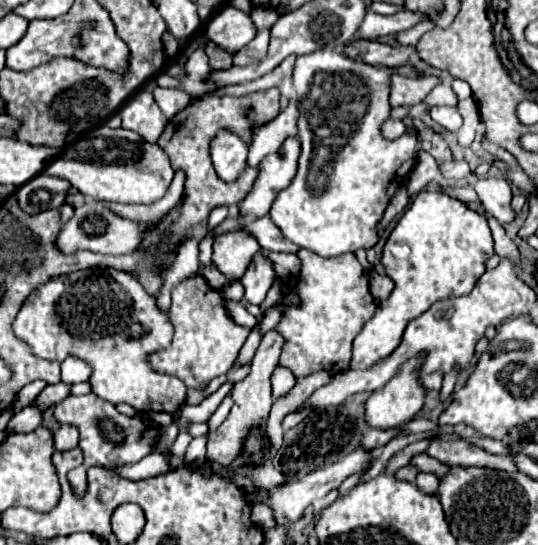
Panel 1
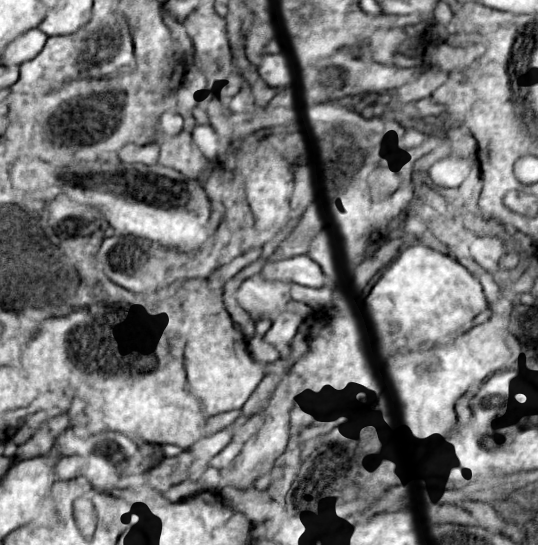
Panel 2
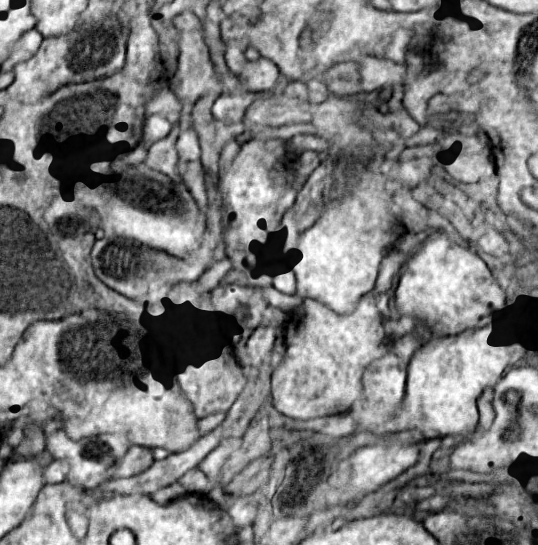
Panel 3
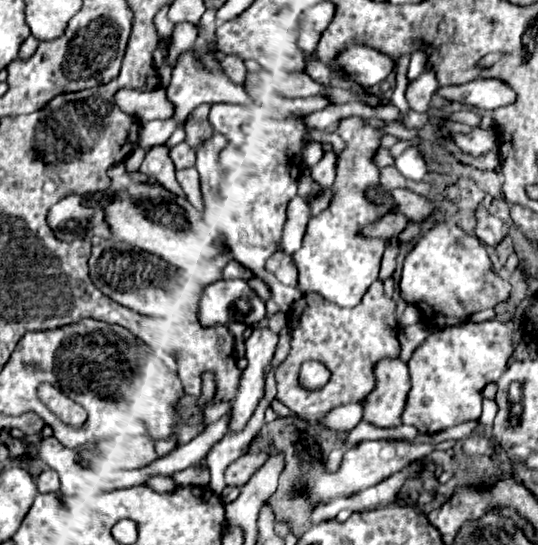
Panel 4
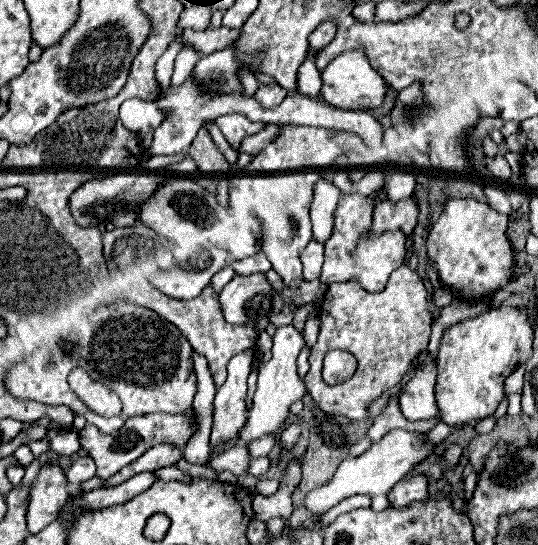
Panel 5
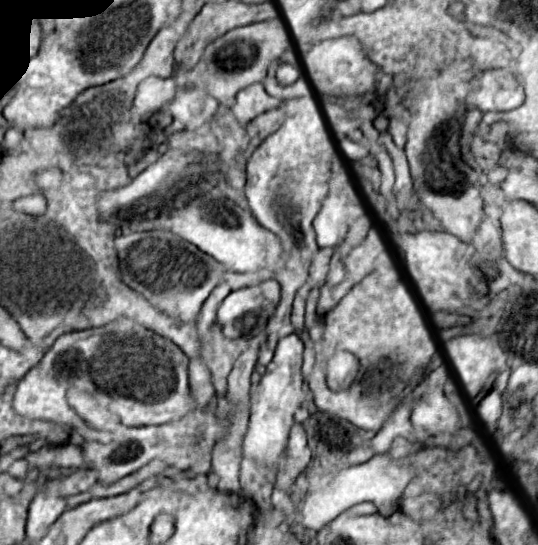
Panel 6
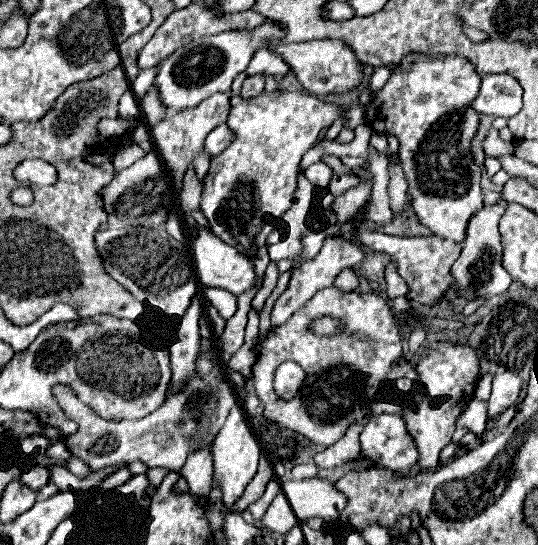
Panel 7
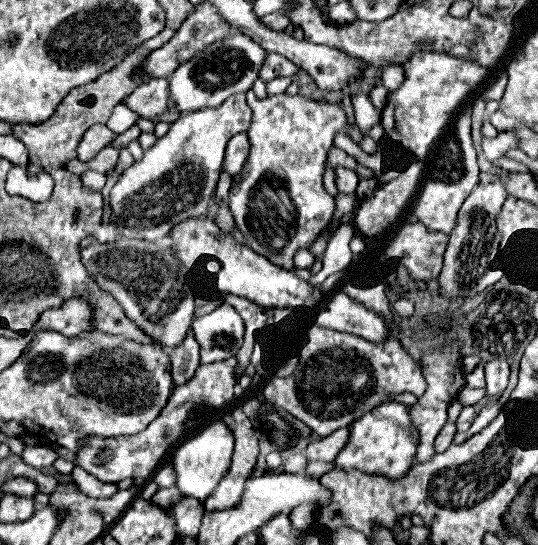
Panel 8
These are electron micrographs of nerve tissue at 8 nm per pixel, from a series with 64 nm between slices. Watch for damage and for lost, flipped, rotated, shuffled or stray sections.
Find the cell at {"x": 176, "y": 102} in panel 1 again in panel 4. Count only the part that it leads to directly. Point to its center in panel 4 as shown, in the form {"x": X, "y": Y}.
{"x": 184, "y": 157}

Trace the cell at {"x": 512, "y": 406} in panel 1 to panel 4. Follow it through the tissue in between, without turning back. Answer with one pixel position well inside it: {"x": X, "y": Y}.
{"x": 530, "y": 415}

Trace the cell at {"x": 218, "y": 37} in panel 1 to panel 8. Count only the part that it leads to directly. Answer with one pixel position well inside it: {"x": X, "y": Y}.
{"x": 277, "y": 87}

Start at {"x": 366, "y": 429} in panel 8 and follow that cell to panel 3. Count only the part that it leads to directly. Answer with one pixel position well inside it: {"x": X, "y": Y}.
{"x": 385, "y": 380}

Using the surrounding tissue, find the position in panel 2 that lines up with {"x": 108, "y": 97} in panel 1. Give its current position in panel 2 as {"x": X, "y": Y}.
{"x": 121, "y": 111}

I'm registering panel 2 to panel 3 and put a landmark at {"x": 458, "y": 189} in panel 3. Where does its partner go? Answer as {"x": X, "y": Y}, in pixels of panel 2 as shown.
{"x": 438, "y": 194}

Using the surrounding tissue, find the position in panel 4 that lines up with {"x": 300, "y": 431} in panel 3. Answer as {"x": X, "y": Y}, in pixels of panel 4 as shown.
{"x": 303, "y": 423}

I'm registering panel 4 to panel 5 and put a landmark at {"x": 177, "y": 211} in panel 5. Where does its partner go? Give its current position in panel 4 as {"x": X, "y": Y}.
{"x": 162, "y": 226}

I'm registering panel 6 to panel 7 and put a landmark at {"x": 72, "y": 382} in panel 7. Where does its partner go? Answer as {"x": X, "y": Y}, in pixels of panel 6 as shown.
{"x": 89, "y": 392}

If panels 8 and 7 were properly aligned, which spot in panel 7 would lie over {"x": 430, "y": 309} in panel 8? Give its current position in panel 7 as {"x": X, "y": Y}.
{"x": 434, "y": 322}

